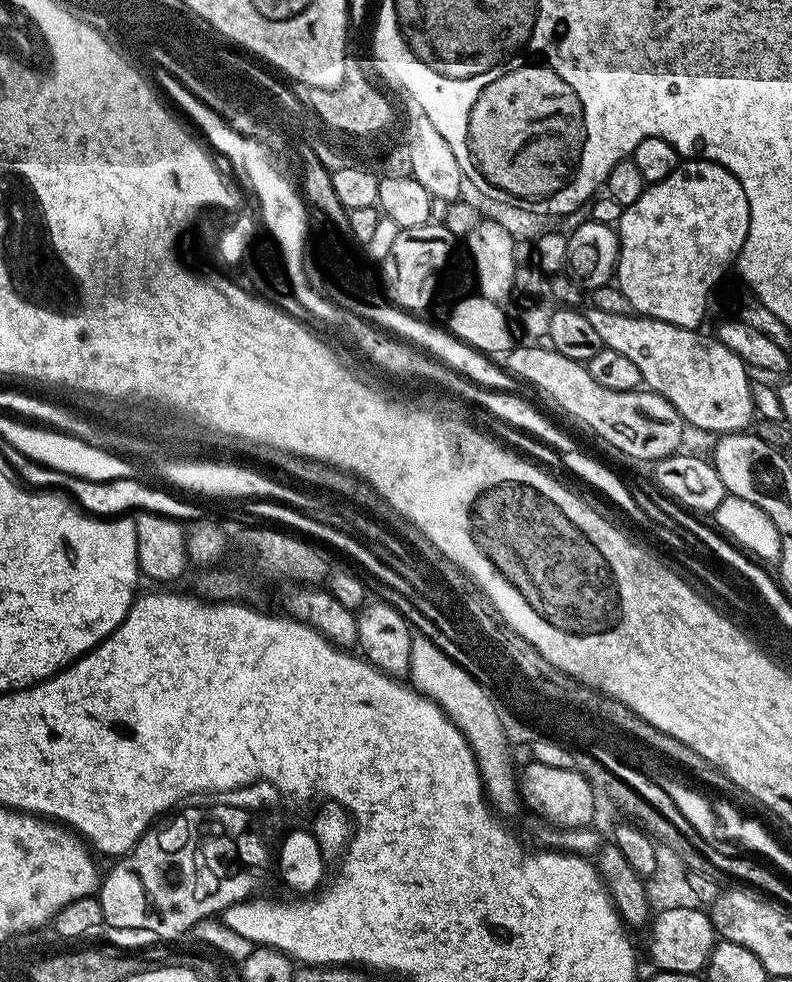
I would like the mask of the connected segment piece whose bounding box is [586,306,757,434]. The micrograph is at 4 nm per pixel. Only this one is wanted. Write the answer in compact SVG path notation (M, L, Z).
M597 306L589 309L586 317L603 347L618 350L618 354L630 358L638 366L644 384L671 402L685 425L692 427L693 424L711 434L743 432L753 427L757 413L752 401L752 384L748 381L750 368L715 335L699 336L699 331L652 320L649 316L610 313Z

